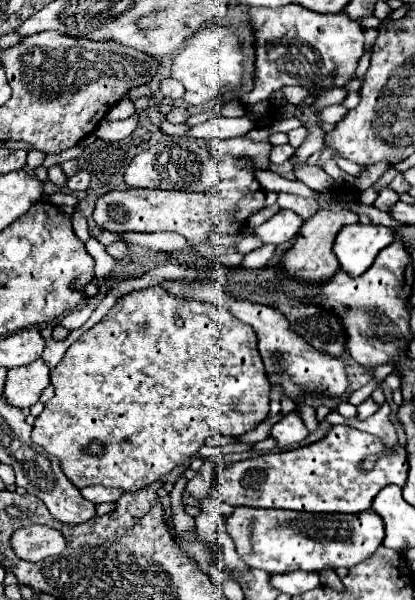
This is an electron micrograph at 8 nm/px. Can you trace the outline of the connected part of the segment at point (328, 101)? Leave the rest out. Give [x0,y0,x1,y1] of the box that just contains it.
[313,88,347,110]

